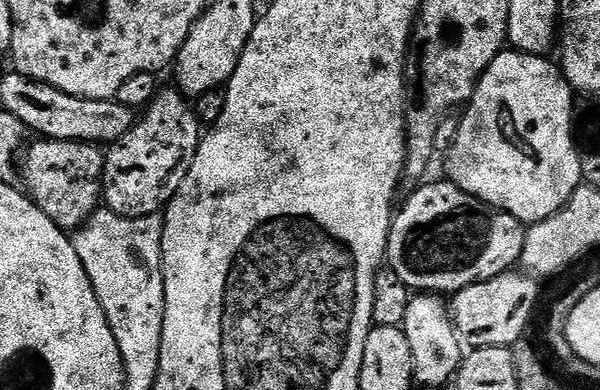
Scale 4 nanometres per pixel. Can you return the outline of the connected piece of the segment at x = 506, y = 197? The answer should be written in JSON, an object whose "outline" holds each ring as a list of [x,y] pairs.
{"outline":[[[515,49],[501,51],[480,76],[476,91],[463,108],[456,140],[446,155],[447,178],[455,187],[480,199],[487,207],[510,213],[525,225],[558,213],[582,183],[576,139],[572,135],[574,92],[564,72],[550,60],[543,55],[523,55]]]}

